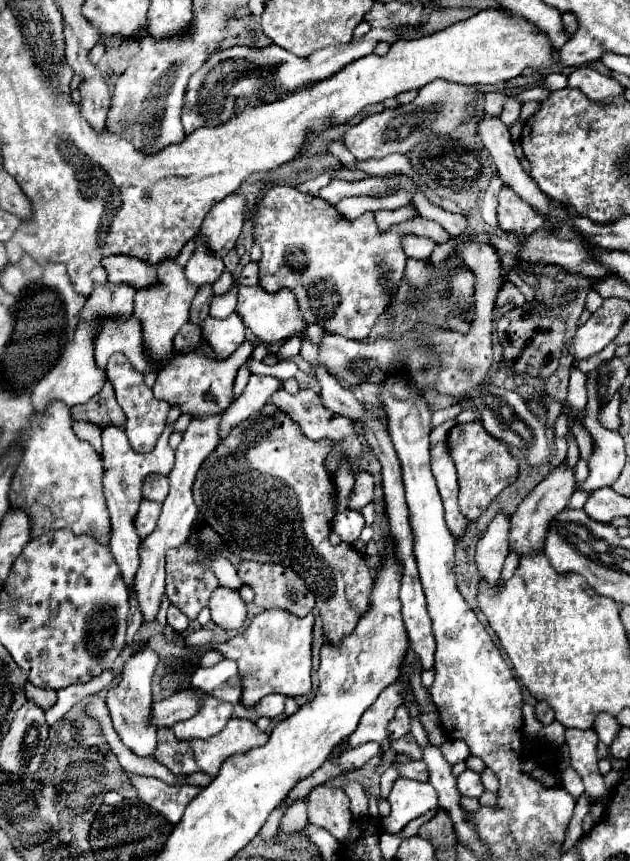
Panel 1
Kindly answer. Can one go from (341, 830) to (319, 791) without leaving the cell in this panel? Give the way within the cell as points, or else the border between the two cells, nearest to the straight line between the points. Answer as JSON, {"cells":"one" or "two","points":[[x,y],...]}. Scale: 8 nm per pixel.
{"cells":"one","points":[[342,827]]}

